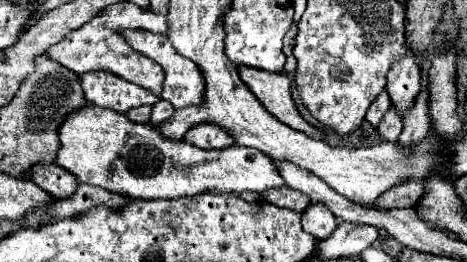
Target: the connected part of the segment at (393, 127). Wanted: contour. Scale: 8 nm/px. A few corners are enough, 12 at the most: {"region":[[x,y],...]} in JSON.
{"region":[[392,108],[378,124],[384,140],[398,140],[402,118]]}

